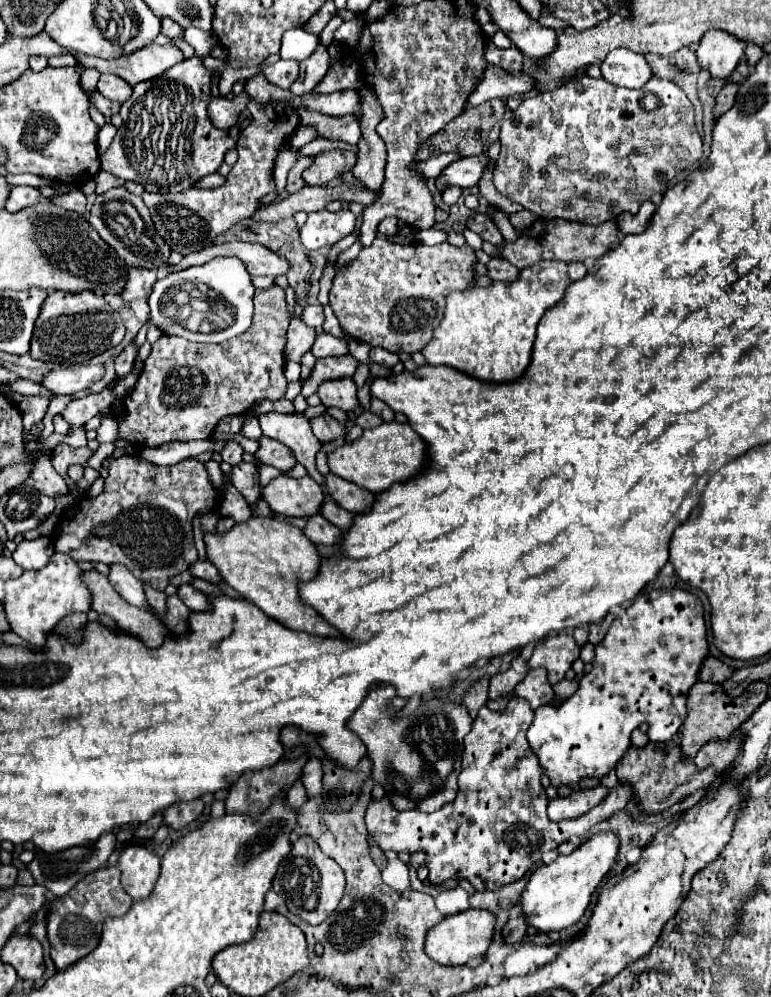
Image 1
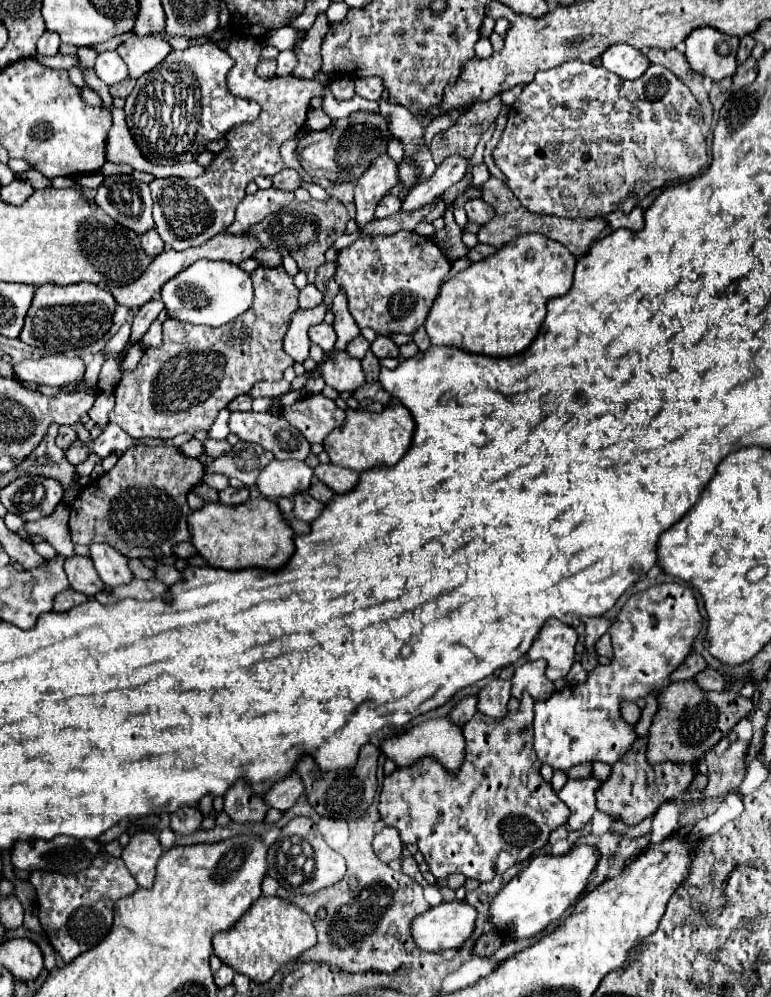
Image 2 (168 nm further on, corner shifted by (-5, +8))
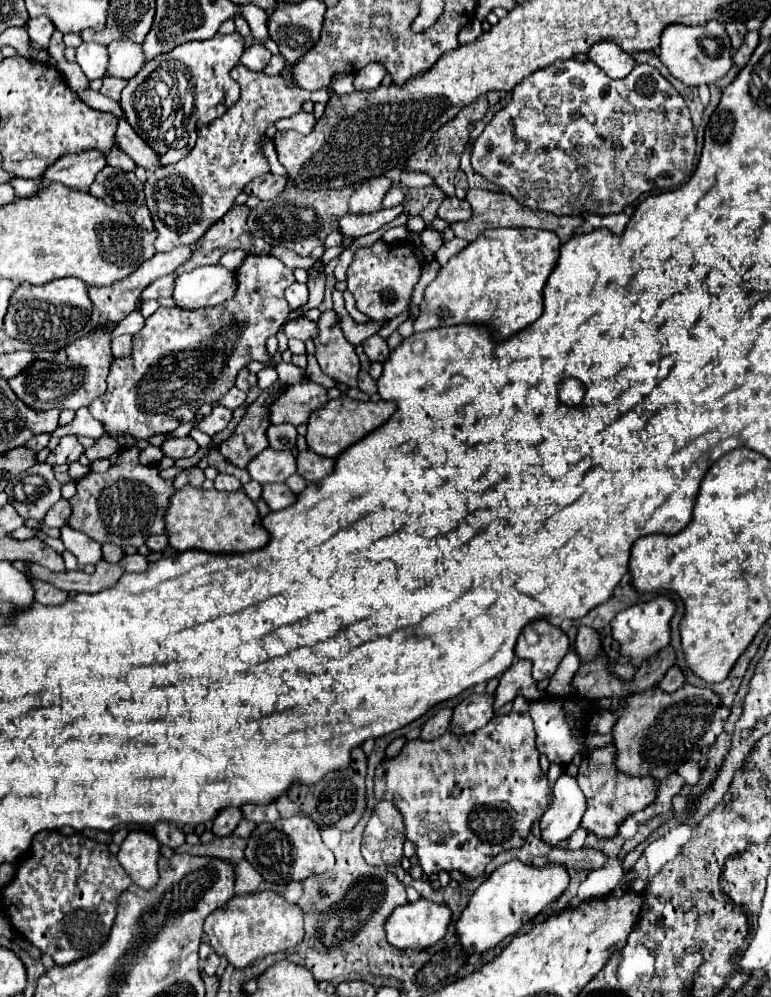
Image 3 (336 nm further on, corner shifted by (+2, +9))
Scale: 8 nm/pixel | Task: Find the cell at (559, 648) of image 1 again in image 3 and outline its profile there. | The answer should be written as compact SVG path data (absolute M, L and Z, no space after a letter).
M533 621L523 627L515 645L515 655L519 659L529 659L533 663L533 679L543 681L555 673L567 649L569 639L559 627L545 621Z

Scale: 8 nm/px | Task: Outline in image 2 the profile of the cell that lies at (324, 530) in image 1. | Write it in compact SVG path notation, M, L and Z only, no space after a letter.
M302 494L302 496L294 496L294 516L298 520L304 522L314 522L324 510L324 504L320 504L318 500L314 500L310 494Z

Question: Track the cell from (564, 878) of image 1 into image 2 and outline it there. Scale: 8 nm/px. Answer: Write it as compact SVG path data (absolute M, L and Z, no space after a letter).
M588 844L572 846L566 854L542 854L536 856L518 876L514 876L492 900L490 920L494 926L506 934L514 934L516 938L530 938L548 924L558 920L586 890L590 872L596 868L600 860L600 850Z

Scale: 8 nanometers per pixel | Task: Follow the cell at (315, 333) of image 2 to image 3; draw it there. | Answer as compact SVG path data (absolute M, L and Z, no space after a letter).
M297 317L297 319L291 319L291 321L283 323L283 333L287 337L307 341L307 339L313 339L317 335L317 325L313 321L309 321L307 317Z

